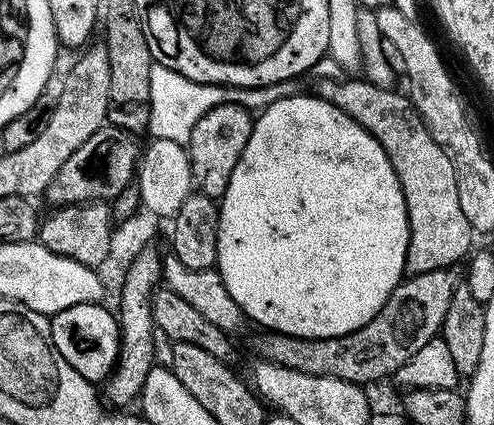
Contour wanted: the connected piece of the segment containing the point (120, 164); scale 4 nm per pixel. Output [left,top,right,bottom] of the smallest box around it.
[45,125,141,208]

